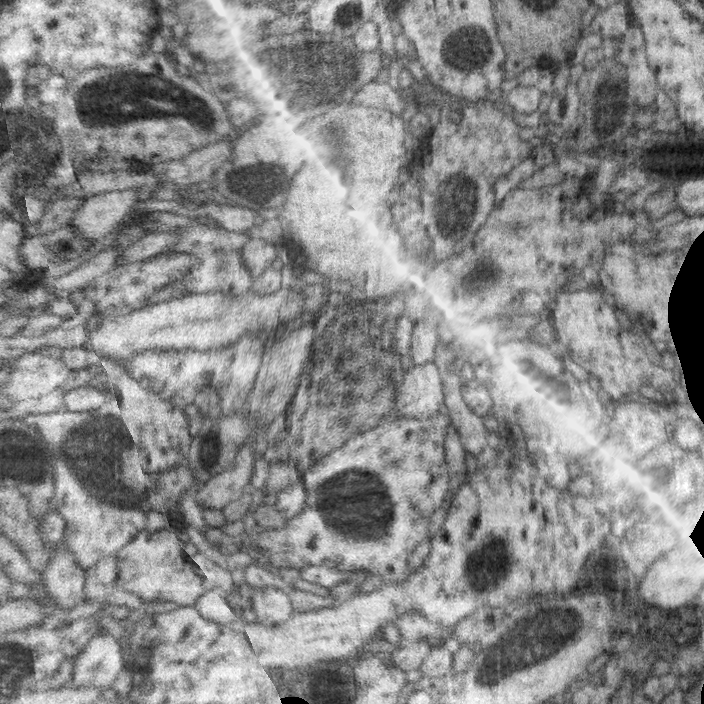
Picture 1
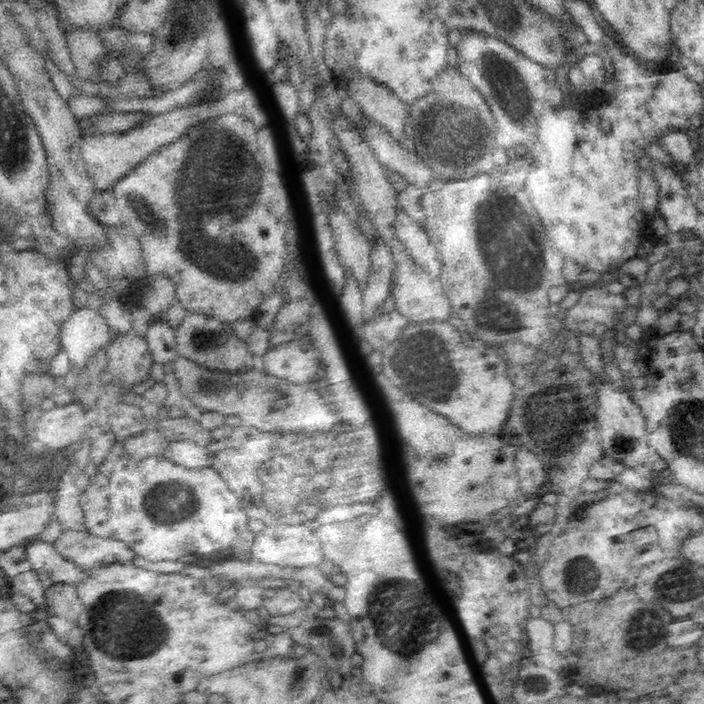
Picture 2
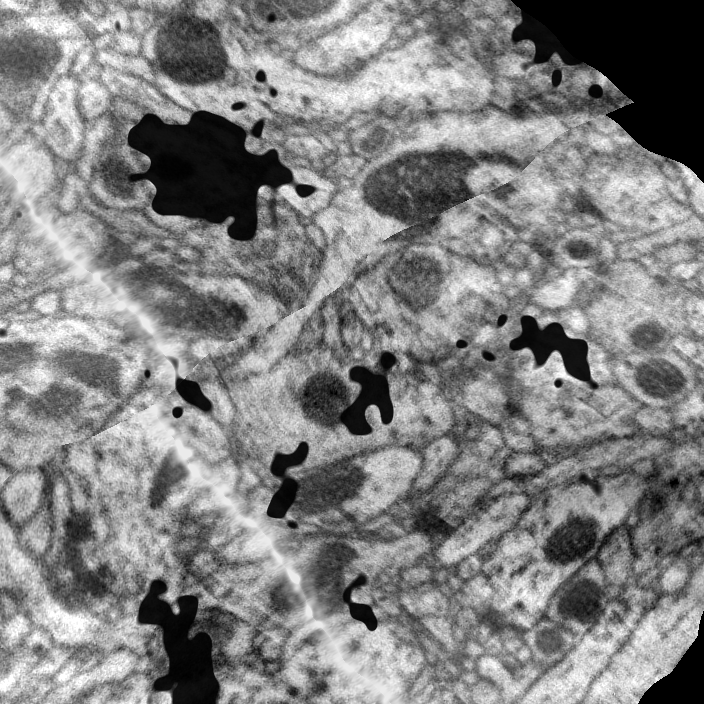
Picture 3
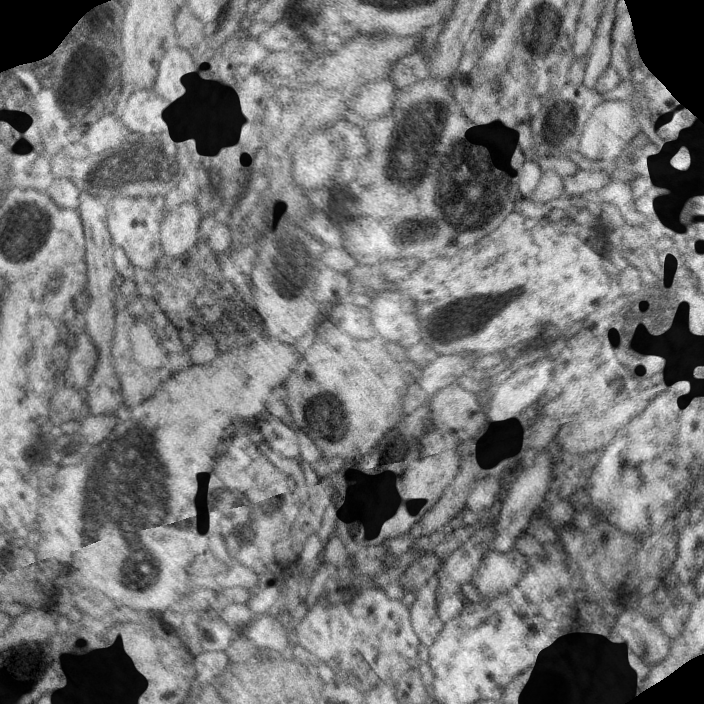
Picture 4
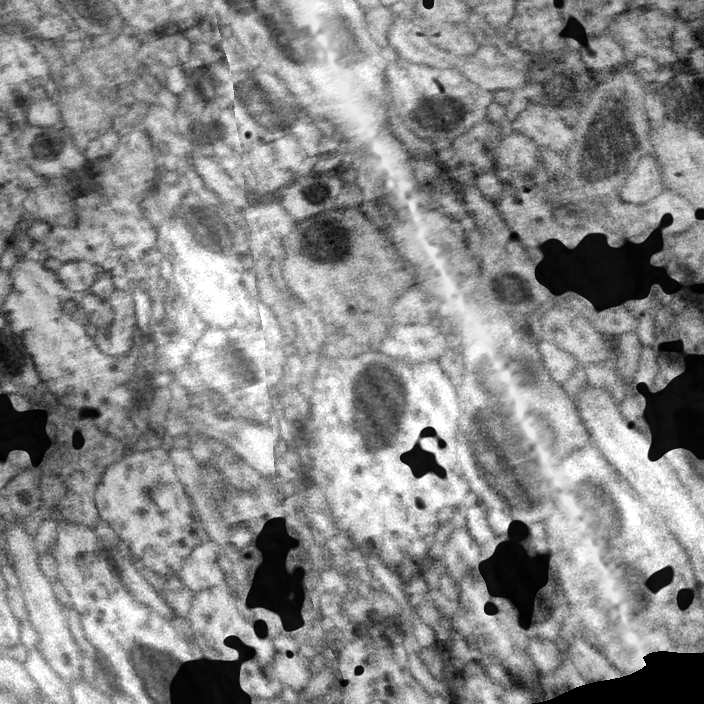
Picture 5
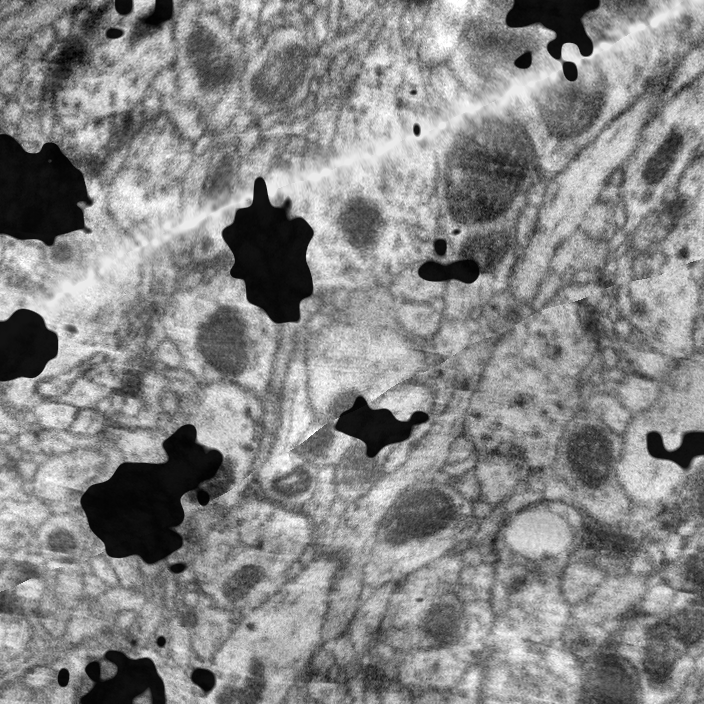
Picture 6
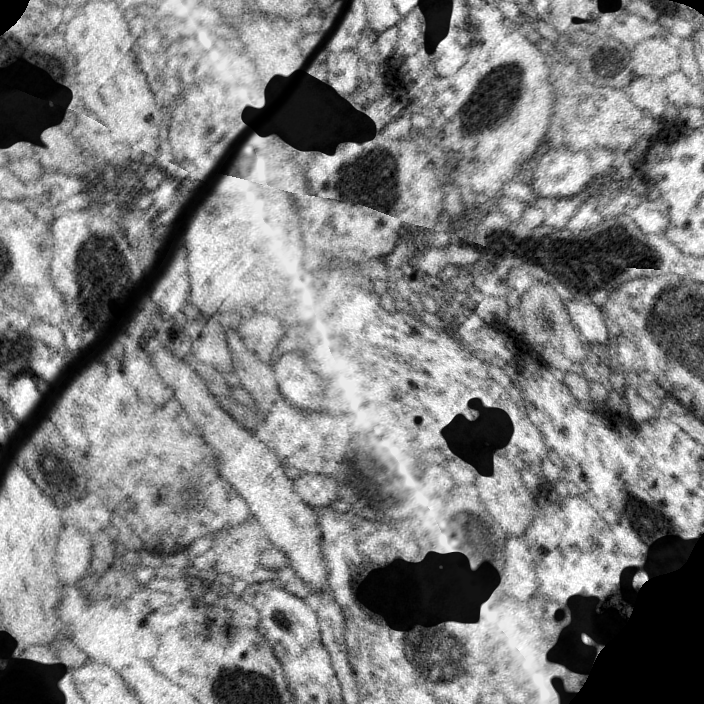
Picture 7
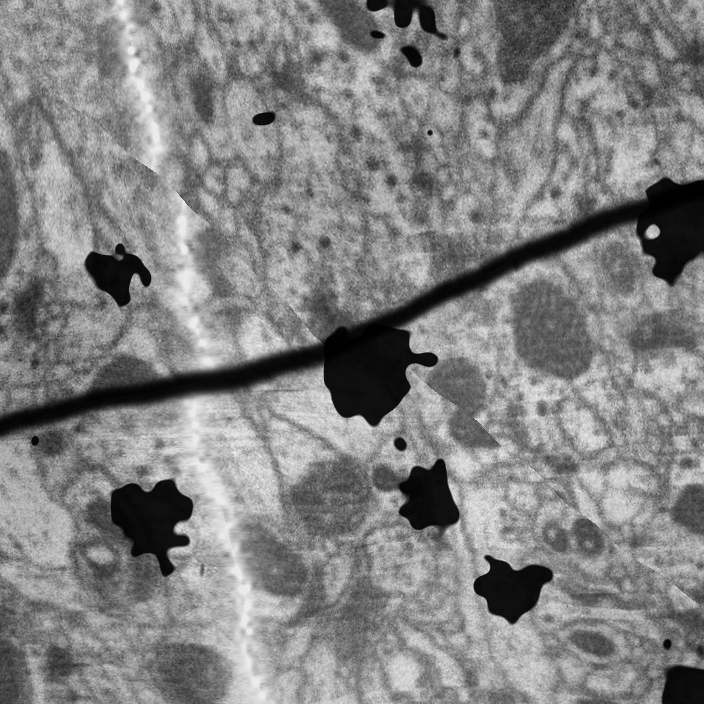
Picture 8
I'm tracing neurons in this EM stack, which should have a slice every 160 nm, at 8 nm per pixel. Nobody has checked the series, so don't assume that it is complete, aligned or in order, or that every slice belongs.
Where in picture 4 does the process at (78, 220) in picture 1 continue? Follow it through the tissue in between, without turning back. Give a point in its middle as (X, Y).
(525, 387)

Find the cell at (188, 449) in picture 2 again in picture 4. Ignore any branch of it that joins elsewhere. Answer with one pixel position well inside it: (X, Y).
(179, 231)

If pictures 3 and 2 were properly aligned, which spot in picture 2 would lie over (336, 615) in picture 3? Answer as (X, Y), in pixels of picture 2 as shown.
(533, 249)

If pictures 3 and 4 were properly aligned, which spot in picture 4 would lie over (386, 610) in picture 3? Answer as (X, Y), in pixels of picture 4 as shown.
(592, 477)

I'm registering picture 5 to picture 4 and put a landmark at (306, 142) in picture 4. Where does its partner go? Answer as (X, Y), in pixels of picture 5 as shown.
(568, 321)

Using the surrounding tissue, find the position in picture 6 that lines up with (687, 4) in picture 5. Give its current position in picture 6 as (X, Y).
(693, 600)

